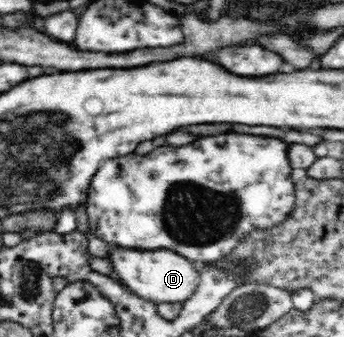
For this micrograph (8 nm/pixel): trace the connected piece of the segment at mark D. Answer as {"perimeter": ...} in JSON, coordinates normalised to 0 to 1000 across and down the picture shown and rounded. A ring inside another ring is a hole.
{"perimeter":[[[328,739],[323,780],[340,816],[363,834],[387,869],[453,899],[517,899],[532,905],[570,866],[581,789],[491,742]]]}

